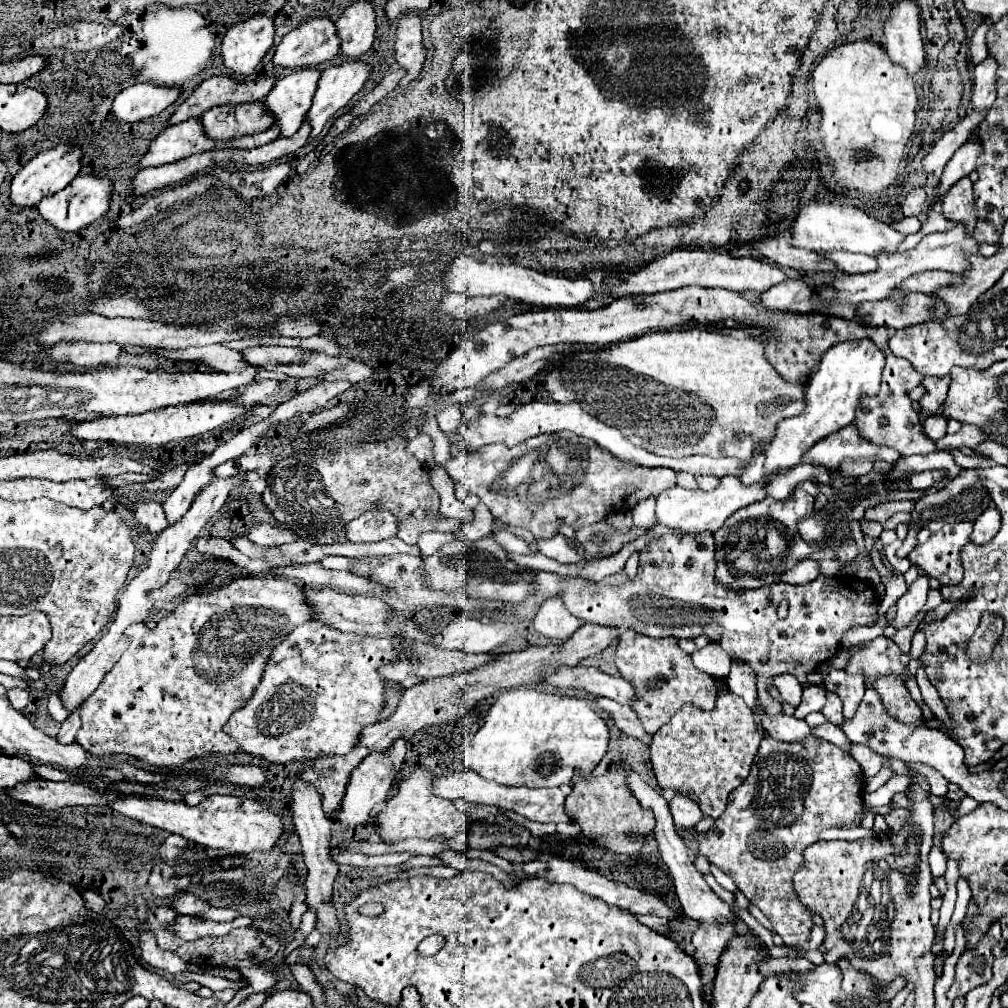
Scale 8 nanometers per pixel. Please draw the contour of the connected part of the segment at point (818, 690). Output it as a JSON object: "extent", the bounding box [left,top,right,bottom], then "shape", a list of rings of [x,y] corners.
{"extent":[794,685,826,719],"shape":[[[811,685],[803,689],[802,700],[796,708],[794,716],[797,719],[805,718],[811,712],[817,712],[823,708],[826,702],[826,689],[819,685]]]}

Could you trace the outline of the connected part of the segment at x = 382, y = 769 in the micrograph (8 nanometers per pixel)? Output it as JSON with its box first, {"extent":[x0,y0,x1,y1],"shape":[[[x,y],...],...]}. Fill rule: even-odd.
{"extent":[335,744,405,830],"shape":[[[395,744],[395,748],[391,748],[391,756],[379,756],[379,752],[373,752],[373,756],[369,756],[355,768],[355,772],[351,774],[351,780],[347,784],[347,794],[343,798],[341,812],[335,816],[343,830],[365,824],[371,818],[373,808],[387,800],[389,788],[395,780],[395,774],[399,772],[399,768],[403,764],[403,758],[405,758],[405,744]]]}

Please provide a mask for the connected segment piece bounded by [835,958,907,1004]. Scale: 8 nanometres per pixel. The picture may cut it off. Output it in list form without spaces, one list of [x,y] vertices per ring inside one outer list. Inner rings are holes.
[[[841,958],[841,960],[837,960],[835,964],[837,964],[837,966],[841,968],[841,972],[843,972],[843,982],[841,982],[841,986],[843,986],[845,992],[851,992],[851,994],[857,994],[857,996],[867,996],[869,1000],[875,1000],[877,1004],[889,1004],[889,1002],[893,1000],[893,996],[895,996],[899,990],[903,990],[905,984],[907,984],[907,982],[903,980],[903,976],[897,976],[897,978],[885,988],[885,992],[881,994],[879,988],[877,988],[877,984],[873,982],[873,978],[867,976],[865,972],[861,972],[861,970],[853,968],[849,960]]]

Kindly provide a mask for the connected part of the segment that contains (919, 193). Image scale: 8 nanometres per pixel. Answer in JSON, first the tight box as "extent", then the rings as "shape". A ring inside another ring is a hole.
{"extent":[901,188,927,216],"shape":[[[915,188],[915,190],[911,190],[911,192],[905,196],[903,204],[901,204],[903,214],[905,214],[905,216],[919,216],[919,214],[923,212],[923,204],[925,204],[925,200],[927,200],[927,194],[925,194],[923,188]]]}

